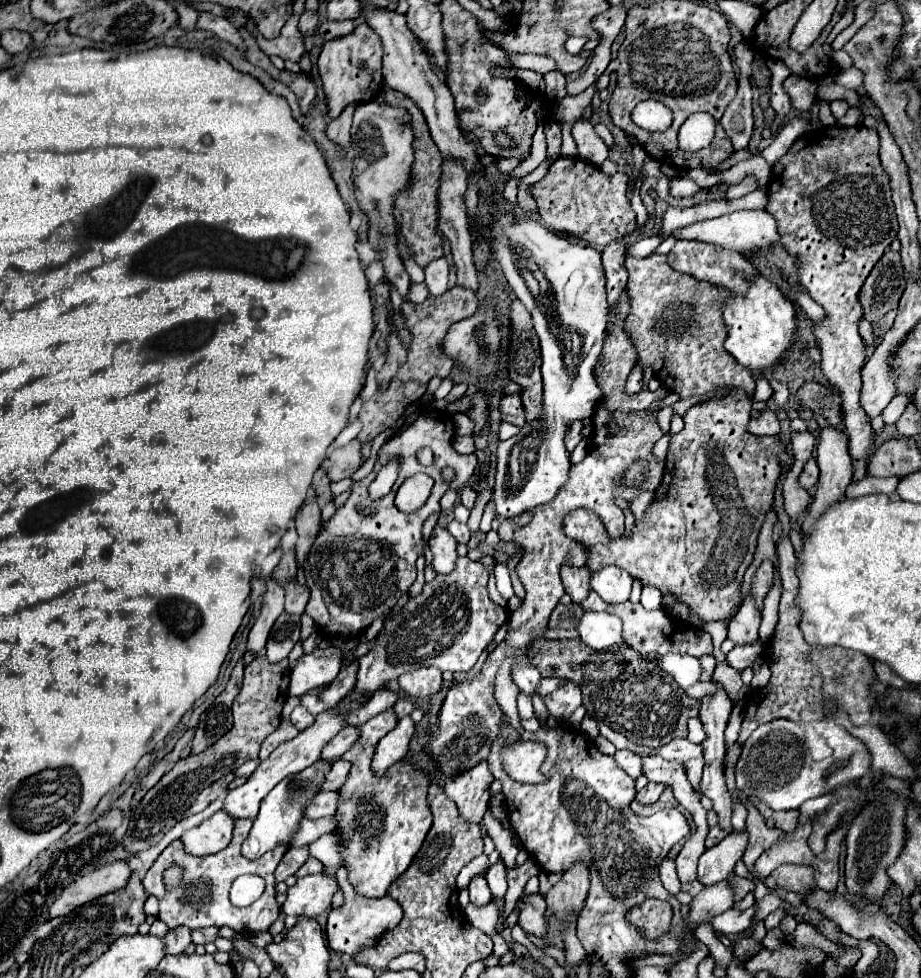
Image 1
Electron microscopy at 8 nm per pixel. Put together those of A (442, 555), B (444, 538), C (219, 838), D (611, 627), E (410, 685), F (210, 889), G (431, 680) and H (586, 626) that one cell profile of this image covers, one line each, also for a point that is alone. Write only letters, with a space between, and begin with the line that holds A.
A B
C
D H
E G
F

